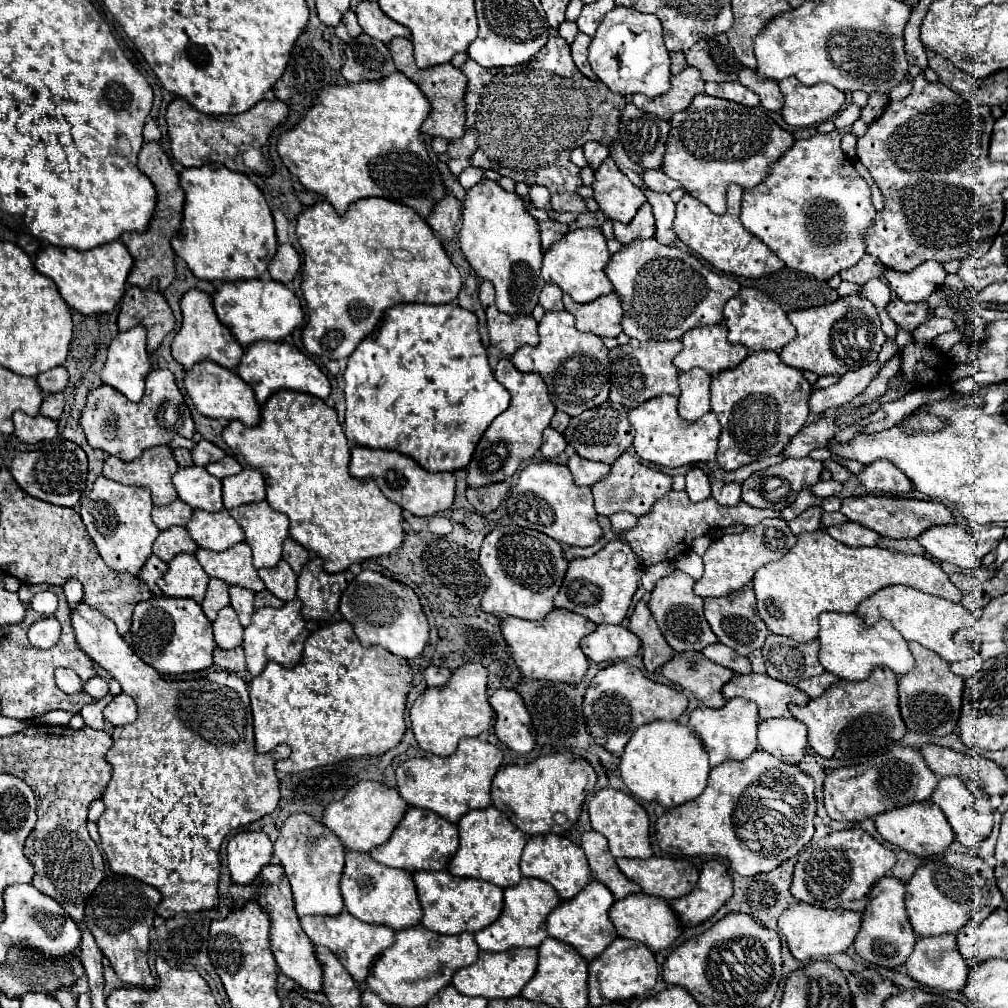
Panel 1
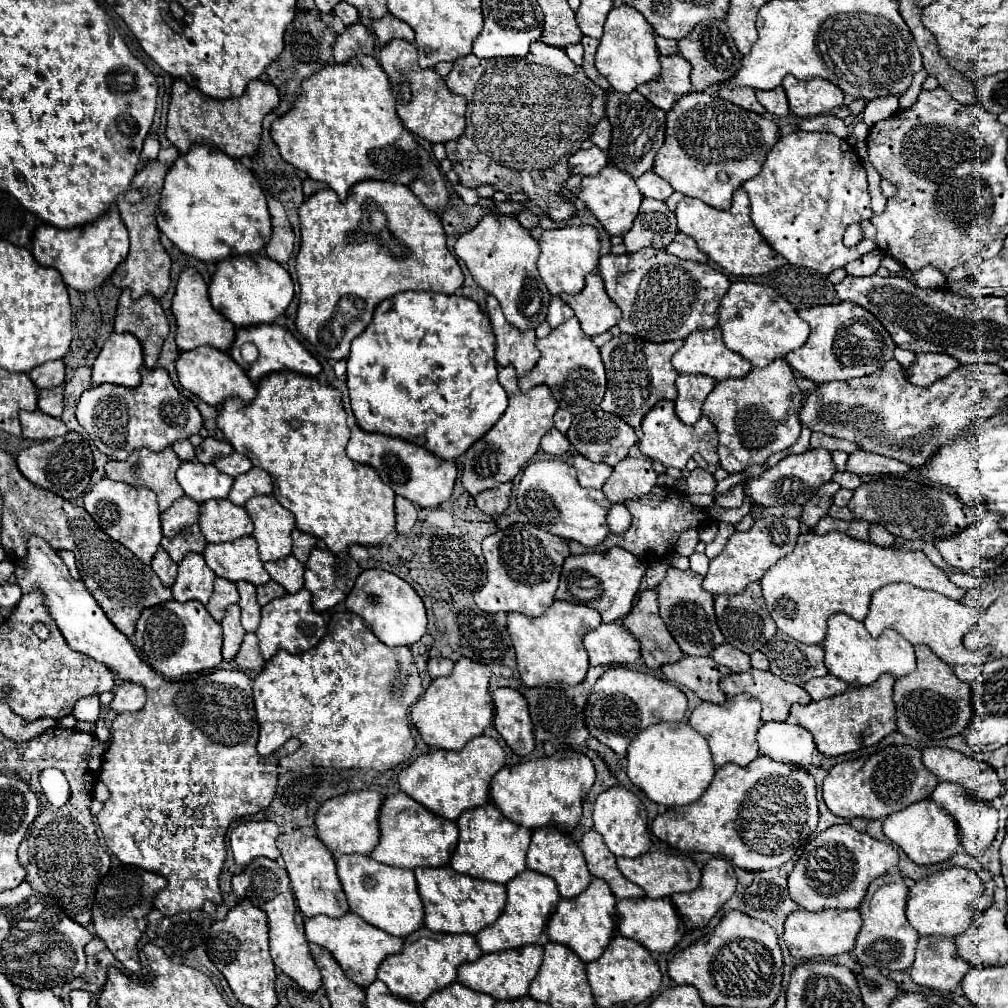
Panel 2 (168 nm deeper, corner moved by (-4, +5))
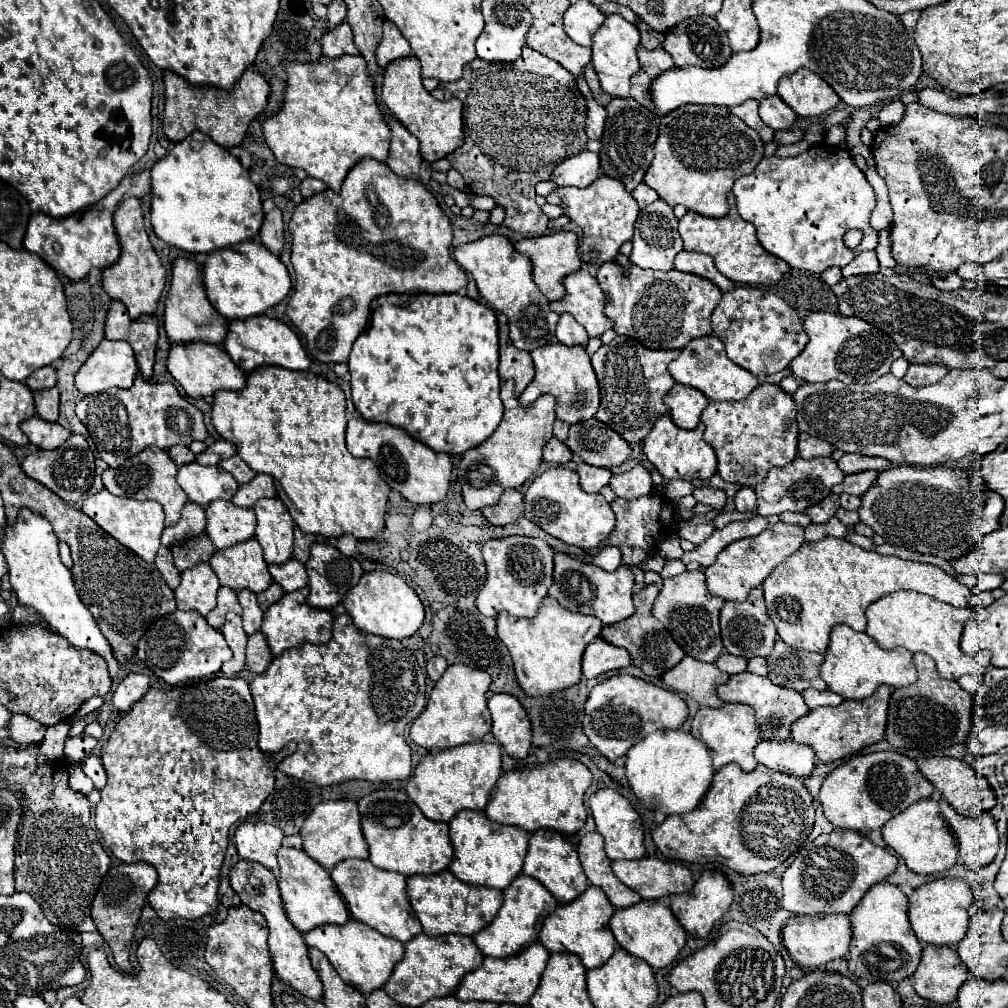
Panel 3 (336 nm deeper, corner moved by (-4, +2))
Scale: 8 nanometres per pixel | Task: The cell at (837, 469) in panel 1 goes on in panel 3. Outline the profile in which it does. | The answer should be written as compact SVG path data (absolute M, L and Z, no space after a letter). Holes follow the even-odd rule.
M864 470L864 472L858 472L858 474L848 474L848 476L844 476L844 480L838 486L832 488L832 492L836 492L836 494L846 492L846 494L862 496L872 486L876 476L878 476L878 472L874 472L874 470Z

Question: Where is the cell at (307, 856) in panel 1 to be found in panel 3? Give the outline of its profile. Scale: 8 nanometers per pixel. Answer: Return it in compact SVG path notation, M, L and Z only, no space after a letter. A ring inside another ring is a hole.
M280 848L278 850L278 862L280 862L280 894L286 908L286 914L290 922L306 934L314 926L320 924L346 924L350 920L348 908L338 894L336 886L332 884L332 878L324 866L320 866L314 858L310 858L304 850L298 848Z

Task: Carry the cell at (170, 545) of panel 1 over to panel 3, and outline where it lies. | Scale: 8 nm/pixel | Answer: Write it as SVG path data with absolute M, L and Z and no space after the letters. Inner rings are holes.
M200 534L198 538L190 538L188 542L172 546L170 550L178 570L186 570L190 566L196 566L198 562L208 562L210 556L216 552L214 544L208 540L206 534Z

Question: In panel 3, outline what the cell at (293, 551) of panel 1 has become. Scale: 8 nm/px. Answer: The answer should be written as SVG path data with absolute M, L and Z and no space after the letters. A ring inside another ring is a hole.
M294 528L294 558L306 564L310 556L310 546L316 542L314 534L302 534L300 528Z

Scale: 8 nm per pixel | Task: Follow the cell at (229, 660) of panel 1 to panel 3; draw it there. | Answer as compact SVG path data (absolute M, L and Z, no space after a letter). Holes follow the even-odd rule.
M256 632L252 636L248 636L248 646L246 646L246 668L262 674L268 664L272 662L272 654L270 648L266 644L266 638L262 636L262 632Z

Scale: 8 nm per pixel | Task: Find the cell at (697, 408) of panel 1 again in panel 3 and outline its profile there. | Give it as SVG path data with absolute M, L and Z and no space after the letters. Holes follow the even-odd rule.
M676 384L664 398L664 402L670 408L670 416L672 420L684 428L684 430L694 430L700 422L700 414L708 404L708 398L700 392L694 390L692 386L682 386Z

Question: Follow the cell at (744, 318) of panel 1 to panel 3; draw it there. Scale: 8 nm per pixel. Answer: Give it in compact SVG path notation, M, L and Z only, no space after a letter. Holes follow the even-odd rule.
M736 286L722 294L722 300L712 314L712 328L724 342L728 358L756 374L760 380L784 370L808 344L800 316L782 298L756 286Z

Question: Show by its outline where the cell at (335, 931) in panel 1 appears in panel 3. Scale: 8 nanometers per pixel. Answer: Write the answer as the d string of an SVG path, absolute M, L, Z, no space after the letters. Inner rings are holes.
M348 920L342 926L336 924L322 924L312 928L310 932L304 934L304 940L308 946L318 948L330 964L336 968L336 972L342 976L342 980L354 988L358 988L362 994L370 994L386 984L390 978L394 966L404 958L404 944L398 940L390 940L388 936L380 934L378 930L358 922L358 920Z

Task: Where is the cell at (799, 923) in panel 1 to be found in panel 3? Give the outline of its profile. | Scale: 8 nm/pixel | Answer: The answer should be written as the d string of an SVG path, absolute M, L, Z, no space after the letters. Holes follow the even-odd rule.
M826 914L826 916L792 916L784 922L782 928L784 946L790 952L790 958L798 966L806 968L822 968L828 962L848 956L850 940L852 940L852 926L848 914Z

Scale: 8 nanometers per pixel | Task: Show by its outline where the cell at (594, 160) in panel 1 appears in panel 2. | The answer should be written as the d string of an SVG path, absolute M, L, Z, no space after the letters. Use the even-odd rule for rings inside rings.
M596 145L592 149L580 149L576 151L570 159L568 159L568 167L572 175L598 175L604 167L608 165L608 157L602 149L598 149Z

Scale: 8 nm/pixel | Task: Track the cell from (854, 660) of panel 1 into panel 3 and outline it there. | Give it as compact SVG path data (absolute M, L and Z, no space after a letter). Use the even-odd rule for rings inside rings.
M846 624L834 626L826 658L820 666L820 674L828 682L828 688L844 696L846 700L868 698L880 684L900 688L916 682L916 668L912 662L912 654L906 648L896 646L892 650L882 650L866 632L856 632Z

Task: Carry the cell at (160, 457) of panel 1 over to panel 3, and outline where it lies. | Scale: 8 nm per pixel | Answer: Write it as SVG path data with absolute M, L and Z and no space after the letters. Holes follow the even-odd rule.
M146 448L140 454L136 454L134 458L126 460L120 468L108 468L102 474L102 482L104 488L116 496L128 496L134 500L156 500L162 504L164 512L166 512L166 526L174 526L180 520L180 510L184 508L184 504L188 502L184 490L176 484L176 472L178 466L172 462L172 458L168 456L166 450L162 448Z

